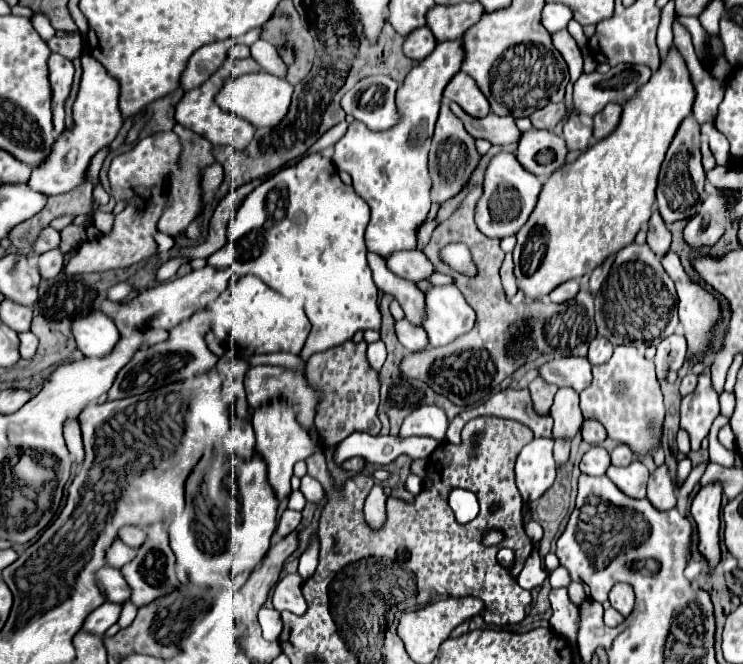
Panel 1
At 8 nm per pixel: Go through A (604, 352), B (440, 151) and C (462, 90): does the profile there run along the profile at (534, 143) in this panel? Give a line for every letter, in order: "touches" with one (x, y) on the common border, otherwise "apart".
A: apart
B: apart
C: apart

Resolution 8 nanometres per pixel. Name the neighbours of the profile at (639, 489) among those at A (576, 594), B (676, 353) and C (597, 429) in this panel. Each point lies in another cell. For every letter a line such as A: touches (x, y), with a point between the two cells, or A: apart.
A: apart
B: apart
C: apart

